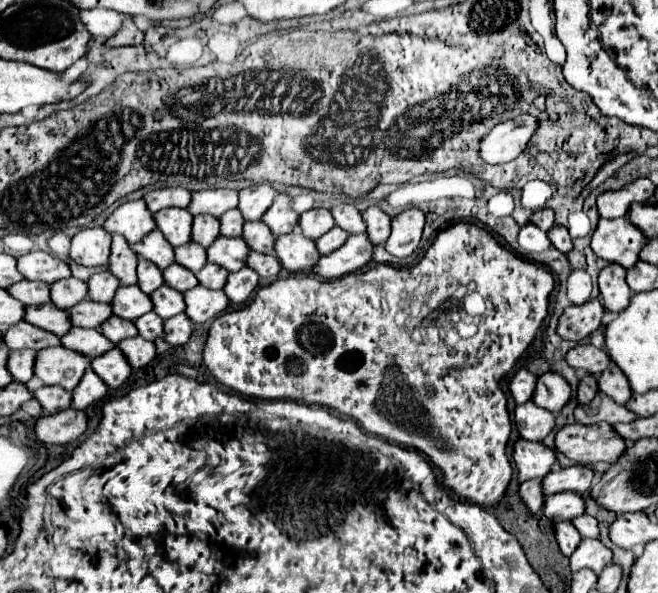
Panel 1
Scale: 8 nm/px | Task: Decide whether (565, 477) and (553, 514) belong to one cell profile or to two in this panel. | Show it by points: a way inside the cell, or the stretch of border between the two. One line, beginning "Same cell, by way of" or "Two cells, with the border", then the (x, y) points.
Two cells, with the border (546, 496), (569, 491), (582, 495)

